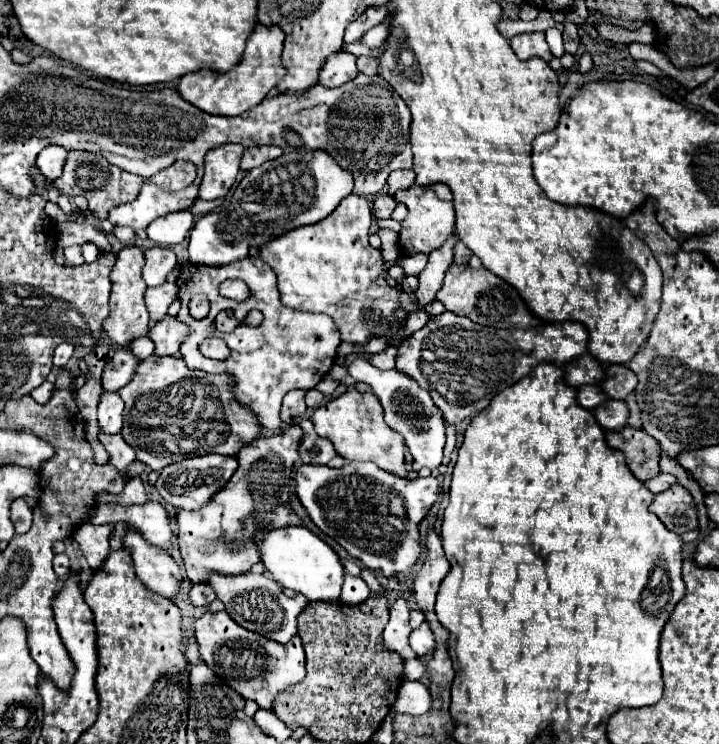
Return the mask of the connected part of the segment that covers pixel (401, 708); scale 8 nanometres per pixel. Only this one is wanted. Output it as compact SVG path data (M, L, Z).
M404 681L396 703L392 707L392 711L398 713L406 713L406 715L424 715L428 713L428 709L432 707L432 699L430 699L430 691L418 683L418 681Z

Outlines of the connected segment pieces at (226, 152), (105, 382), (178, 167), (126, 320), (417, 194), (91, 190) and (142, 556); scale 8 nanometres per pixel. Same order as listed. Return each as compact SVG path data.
M232 143L208 151L198 199L210 201L210 199L224 197L230 191L238 175L242 151L244 151L242 145L232 145Z
M118 349L112 359L106 361L104 373L102 373L102 387L104 391L118 391L128 383L128 379L134 375L134 369L138 367L140 359L130 349Z
M176 161L170 169L160 171L152 177L152 181L164 189L178 191L188 187L196 179L196 167L190 161Z
M138 245L122 247L116 253L116 263L110 273L112 291L110 291L110 317L104 321L104 331L116 343L126 347L134 337L142 337L148 333L148 311L144 305L146 283L142 281L144 267L144 251Z
M434 183L434 185L412 185L410 189L396 191L394 199L398 203L404 203L408 209L406 219L402 221L400 229L400 247L406 255L414 253L430 253L438 249L446 237L454 231L454 205L452 205L452 193L448 185L444 183Z
M68 151L66 163L64 163L64 173L54 181L54 187L64 193L64 195L84 195L88 199L88 211L102 219L108 219L108 211L112 207L130 203L138 197L142 179L138 175L126 173L126 171L116 171L114 165L110 165L102 155L94 155L88 151Z
M126 523L126 535L122 537L122 541L132 555L138 579L148 589L168 599L178 593L178 587L182 583L180 569L164 549L156 545L148 545L148 541L144 541L144 537L140 537L140 533L136 533L136 529L132 529L132 525L128 523Z

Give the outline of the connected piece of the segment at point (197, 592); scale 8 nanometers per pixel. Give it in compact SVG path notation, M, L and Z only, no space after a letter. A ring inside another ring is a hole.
M194 585L190 589L190 601L192 605L210 605L216 599L216 593L210 585Z

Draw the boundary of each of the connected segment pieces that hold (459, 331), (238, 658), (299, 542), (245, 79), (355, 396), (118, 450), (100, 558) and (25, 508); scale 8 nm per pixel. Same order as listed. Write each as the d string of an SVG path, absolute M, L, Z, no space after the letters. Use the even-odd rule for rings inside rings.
M444 311L438 317L430 317L420 331L416 331L412 337L408 337L404 343L398 345L396 369L408 373L408 377L420 383L422 389L428 389L434 405L444 413L444 421L456 425L466 417L474 417L476 413L484 411L496 393L504 391L506 387L526 377L538 363L548 361L556 365L566 365L572 359L586 353L586 347L588 347L588 331L584 325L574 321L546 323L532 329L494 329L478 325L466 317L458 317L450 311Z
M226 611L204 613L194 621L194 631L200 645L200 655L208 663L208 667L218 677L224 677L224 681L244 699L256 701L260 709L272 709L276 693L300 683L306 677L300 637L294 637L288 645L280 645L236 625L236 621L232 621Z
M282 527L264 531L260 537L254 537L260 561L264 569L276 579L282 587L302 593L310 603L312 601L336 601L340 599L340 589L344 583L344 567L340 557L312 531L306 527Z
M256 25L252 35L246 41L246 51L242 61L230 69L228 73L212 73L210 69L202 69L196 73L188 73L180 79L178 93L190 105L196 105L200 111L210 115L240 115L252 107L256 107L272 87L284 77L284 67L280 61L284 45L284 33L276 27Z
M356 389L346 391L344 395L320 405L312 415L314 429L320 437L332 441L336 453L348 461L372 461L380 469L406 477L404 469L404 439L400 433L392 431L384 421L384 409L374 393L360 393Z
M98 433L98 441L106 447L106 451L110 453L110 463L124 475L124 469L136 459L134 449L122 439L120 433L116 435L106 435L106 433Z
M82 525L76 529L74 539L78 541L88 565L92 571L98 571L104 563L104 557L110 553L108 535L112 533L110 525Z
M16 499L12 503L12 523L16 533L26 533L32 525L32 507L24 499Z

